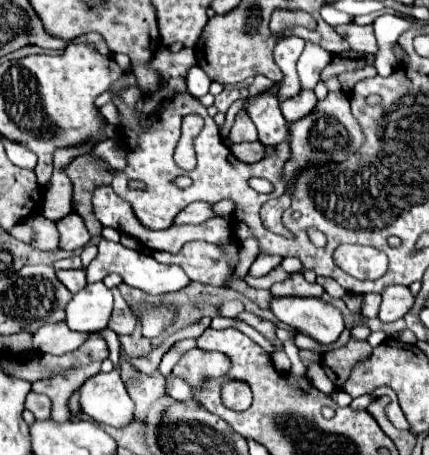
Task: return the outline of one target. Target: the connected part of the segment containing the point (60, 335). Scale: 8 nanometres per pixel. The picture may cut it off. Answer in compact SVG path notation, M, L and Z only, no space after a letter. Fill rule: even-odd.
M65 323L57 325L43 325L39 331L33 333L33 351L49 353L49 355L65 355L69 351L75 351L87 335L79 335L77 331L71 331Z

